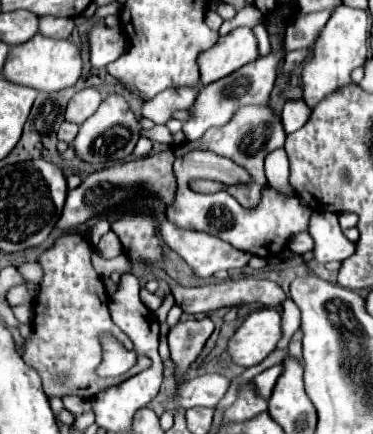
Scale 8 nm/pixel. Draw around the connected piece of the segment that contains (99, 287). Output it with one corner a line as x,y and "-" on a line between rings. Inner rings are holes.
62,235
50,249
46,249
38,261
44,269
44,279
40,283
40,295
36,297
36,317
32,323
32,335
28,339
24,339
22,345
22,359
26,361
26,365
30,365
32,369
38,371
40,379
42,379
42,387
44,393
48,397
66,397
66,395
78,395
82,399
92,399
96,393
100,393
102,389
108,389
113,385
121,383
126,379
148,369
151,366
151,360
146,356
138,356
136,364
124,375
122,380
118,379
98,379
94,375
94,369
102,363
102,343
100,339
104,335
112,335
116,337
126,349
132,349
132,341
128,335
124,335
112,321
110,311
108,311
108,295
104,289
104,283
100,283
100,275
94,271
92,263
90,263
90,253
92,253
92,245
88,243
88,239
80,237
80,235
-
58,375
64,375
64,383
56,385
54,379

